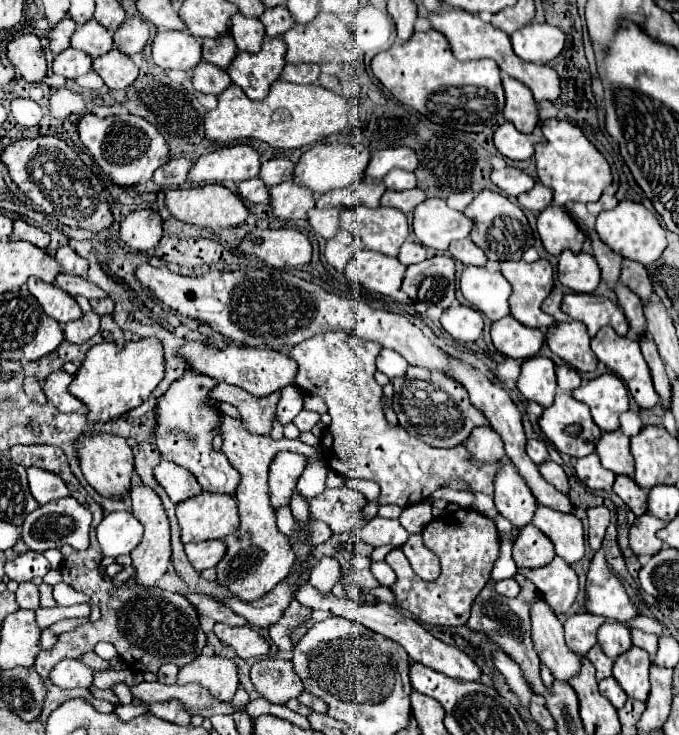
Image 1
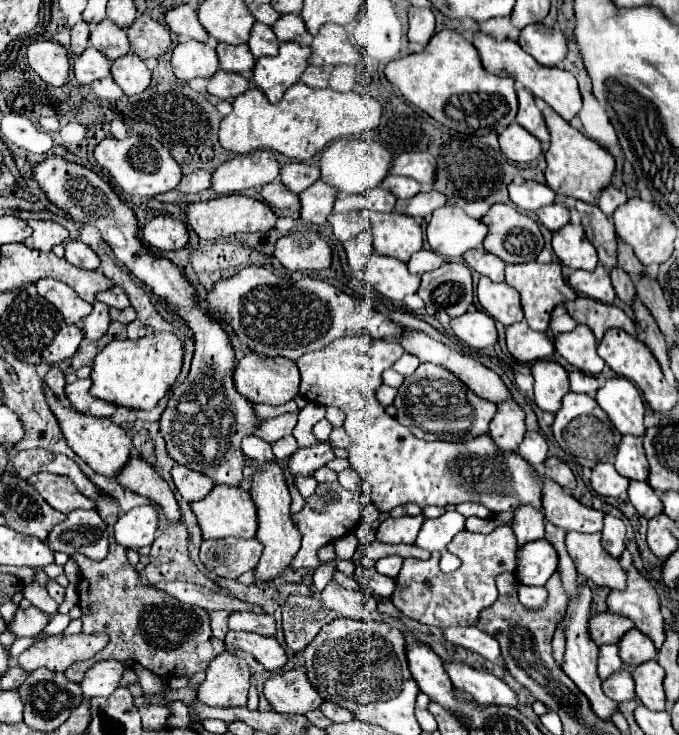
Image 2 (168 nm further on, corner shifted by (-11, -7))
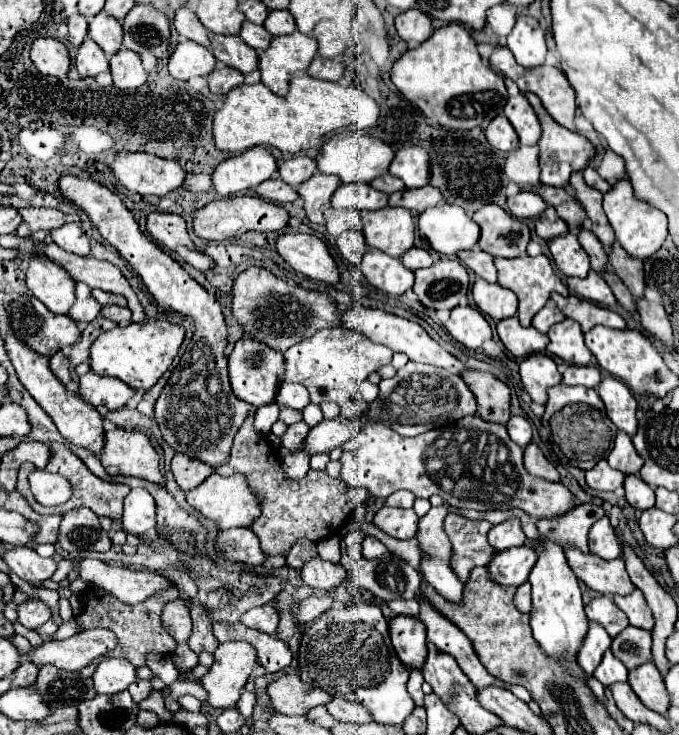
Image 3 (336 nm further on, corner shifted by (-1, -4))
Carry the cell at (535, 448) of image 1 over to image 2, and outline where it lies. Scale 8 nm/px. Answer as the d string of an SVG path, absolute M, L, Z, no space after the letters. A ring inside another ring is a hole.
M528 431L528 433L524 435L524 441L522 441L518 453L520 453L532 467L540 469L542 463L546 461L546 457L548 457L548 445L546 445L546 441L544 441L544 437L542 437L540 433L530 433L530 431Z

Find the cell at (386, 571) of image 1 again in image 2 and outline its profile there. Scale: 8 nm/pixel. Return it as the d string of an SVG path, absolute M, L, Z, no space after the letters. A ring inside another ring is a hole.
M392 555L392 557L384 557L384 559L380 559L378 563L376 563L376 571L378 573L382 573L382 575L388 575L388 577L398 577L398 573L400 573L400 567L402 567L402 557L398 557L398 555Z

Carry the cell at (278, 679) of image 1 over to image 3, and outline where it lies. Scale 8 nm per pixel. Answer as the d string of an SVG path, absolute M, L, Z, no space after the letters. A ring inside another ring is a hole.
M286 674L268 686L268 694L276 712L286 716L300 716L312 710L314 706L324 706L332 700L322 688L308 688L300 676Z

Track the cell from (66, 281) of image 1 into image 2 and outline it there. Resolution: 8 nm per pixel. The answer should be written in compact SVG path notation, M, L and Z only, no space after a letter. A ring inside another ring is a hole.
M116 285L110 287L108 291L100 291L100 295L96 295L96 299L106 303L108 307L116 307L116 309L124 309L124 307L130 305L126 293L120 287L116 287Z

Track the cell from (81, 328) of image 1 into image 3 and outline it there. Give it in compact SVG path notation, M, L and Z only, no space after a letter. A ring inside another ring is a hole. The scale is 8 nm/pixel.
M76 284L76 302L70 308L70 318L74 318L80 326L86 326L100 314L100 304L90 294L86 284Z

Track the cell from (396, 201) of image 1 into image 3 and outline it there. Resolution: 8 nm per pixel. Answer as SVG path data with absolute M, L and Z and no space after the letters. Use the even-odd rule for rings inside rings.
M422 186L422 188L410 188L410 190L400 190L390 194L390 206L402 206L408 208L414 216L422 214L426 208L436 206L442 202L442 194L434 186Z

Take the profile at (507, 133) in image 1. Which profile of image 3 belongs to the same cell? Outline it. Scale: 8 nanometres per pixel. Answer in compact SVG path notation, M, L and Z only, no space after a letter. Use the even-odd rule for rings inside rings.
M504 114L496 116L484 132L486 132L486 140L490 142L490 146L494 146L498 150L510 152L518 146L518 136L516 136L512 124L506 120Z

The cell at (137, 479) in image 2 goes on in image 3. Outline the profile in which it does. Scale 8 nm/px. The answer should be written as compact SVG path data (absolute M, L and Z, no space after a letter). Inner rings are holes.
M114 428L104 434L104 448L100 462L110 476L140 476L150 482L162 484L160 462L154 446L144 432Z

